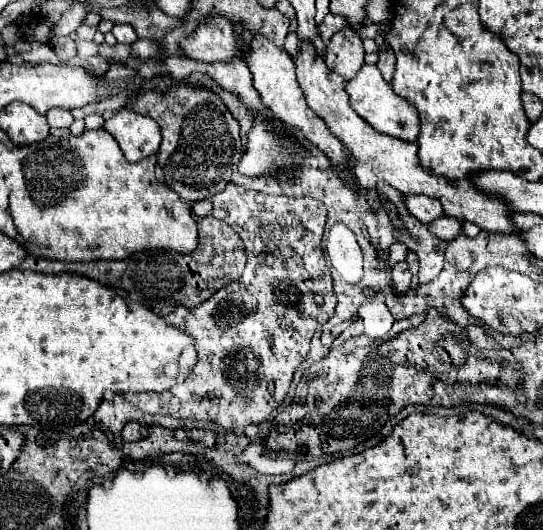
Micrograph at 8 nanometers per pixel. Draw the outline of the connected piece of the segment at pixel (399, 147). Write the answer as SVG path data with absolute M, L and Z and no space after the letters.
M303 43L299 47L295 65L297 65L297 81L305 93L309 109L313 109L315 115L323 119L323 123L329 127L329 131L333 131L333 135L337 139L341 139L341 143L351 151L351 155L359 163L369 161L373 165L373 173L377 177L385 179L391 187L395 187L403 195L411 193L411 195L427 195L427 197L439 199L445 215L451 215L459 221L471 221L485 231L515 233L515 227L509 221L511 209L503 201L499 201L495 197L487 197L479 191L477 191L477 199L475 199L475 187L467 179L459 179L459 181L445 179L441 175L433 175L431 171L425 171L425 167L421 167L421 159L417 159L417 143L405 143L401 139L381 135L373 127L369 127L369 123L365 123L349 105L349 95L345 91L347 81L341 79L341 75L329 71L323 59L315 59L315 51L311 45Z

